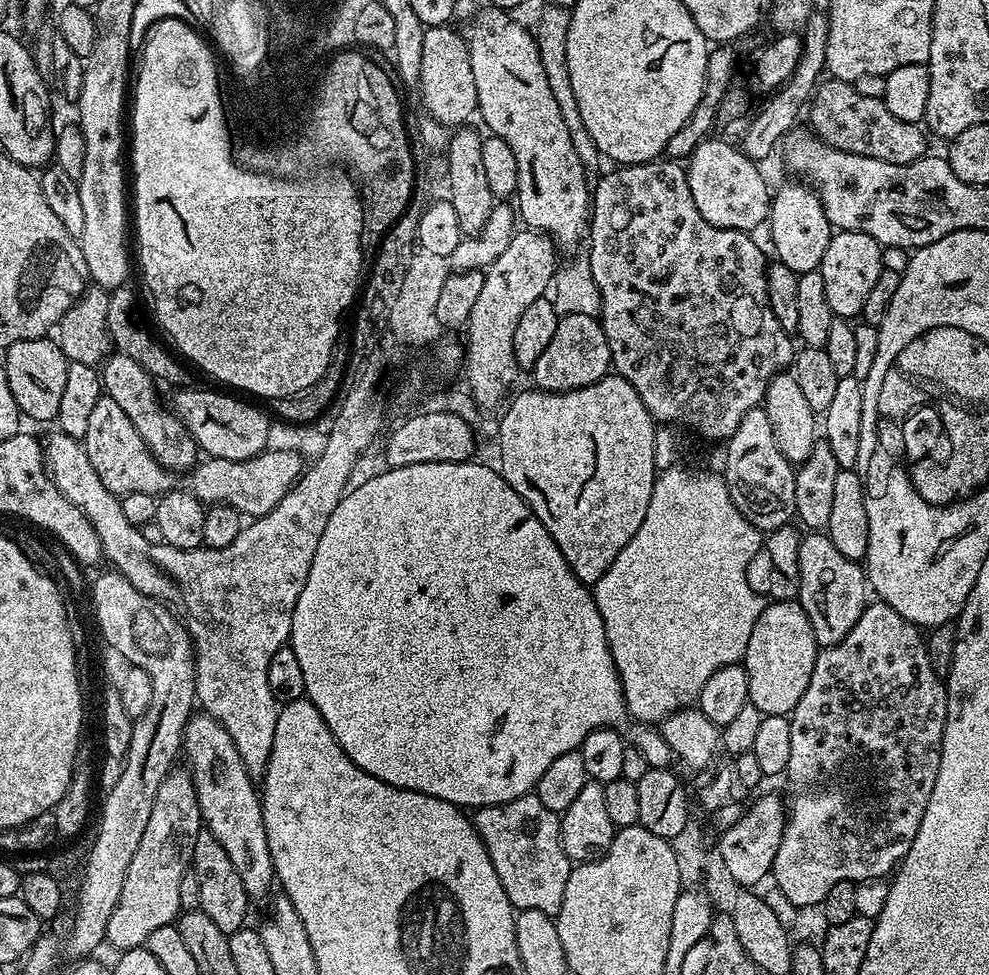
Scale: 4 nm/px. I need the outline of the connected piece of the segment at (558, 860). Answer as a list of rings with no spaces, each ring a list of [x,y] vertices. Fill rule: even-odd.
[[[529,794],[510,802],[475,809],[474,823],[476,833],[486,846],[486,854],[490,854],[490,862],[494,862],[494,874],[498,874],[498,882],[502,882],[502,890],[506,890],[506,898],[510,898],[513,909],[522,912],[542,910],[542,914],[555,918],[558,910],[562,910],[562,894],[566,894],[566,882],[574,867],[566,850],[562,850],[560,816],[546,810],[546,806],[542,806],[535,794]]]

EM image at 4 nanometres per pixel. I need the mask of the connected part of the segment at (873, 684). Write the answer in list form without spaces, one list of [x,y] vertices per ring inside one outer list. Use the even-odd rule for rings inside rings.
[[[883,602],[869,603],[865,607],[864,613],[858,618],[858,622],[854,622],[854,630],[850,630],[850,634],[846,634],[846,638],[842,638],[842,642],[838,642],[829,648],[820,648],[816,654],[816,661],[814,662],[814,674],[810,674],[810,686],[806,686],[806,694],[802,694],[802,698],[798,698],[798,706],[794,706],[794,710],[790,714],[790,762],[788,763],[788,770],[786,773],[786,780],[792,783],[792,788],[796,793],[792,796],[792,804],[787,805],[786,808],[786,823],[784,826],[784,833],[782,834],[782,842],[778,846],[778,854],[774,854],[774,862],[772,863],[772,870],[770,873],[771,879],[776,879],[774,884],[775,891],[786,894],[786,898],[790,898],[790,902],[795,908],[814,908],[823,905],[826,894],[830,894],[833,886],[838,886],[838,882],[846,882],[851,880],[853,882],[861,882],[860,880],[880,880],[891,877],[895,873],[897,867],[904,860],[904,856],[910,850],[910,846],[914,842],[914,834],[918,834],[918,826],[922,822],[922,814],[926,814],[926,802],[930,802],[930,794],[934,794],[934,782],[938,778],[938,766],[940,765],[940,755],[942,754],[942,734],[944,727],[948,721],[948,689],[945,681],[934,670],[934,666],[930,666],[930,654],[928,653],[928,645],[926,643],[926,636],[917,625],[912,624],[906,618],[902,618],[902,614],[898,614],[898,610],[894,610],[890,605]],[[855,760],[860,760],[860,788],[852,789],[844,785],[844,780],[840,775],[844,772],[844,767],[847,764],[852,764]]]

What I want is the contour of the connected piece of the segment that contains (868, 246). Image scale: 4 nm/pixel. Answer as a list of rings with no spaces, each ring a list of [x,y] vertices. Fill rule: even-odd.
[[[837,231],[832,237],[830,246],[826,246],[826,254],[822,254],[819,272],[822,283],[826,286],[826,302],[830,302],[833,317],[859,317],[866,306],[866,298],[874,282],[878,282],[878,274],[882,267],[882,246],[870,234]]]

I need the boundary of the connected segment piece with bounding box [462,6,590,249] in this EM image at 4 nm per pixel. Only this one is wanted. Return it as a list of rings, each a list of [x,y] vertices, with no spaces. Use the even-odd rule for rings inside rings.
[[[485,6],[462,28],[470,54],[470,70],[474,70],[474,86],[478,90],[478,116],[479,119],[484,119],[487,131],[502,138],[506,146],[510,146],[510,154],[514,154],[518,170],[514,204],[518,209],[519,219],[523,223],[525,220],[529,229],[548,233],[561,249],[572,248],[579,242],[580,235],[582,240],[590,220],[590,180],[588,184],[584,177],[586,169],[578,158],[578,150],[574,150],[574,142],[570,142],[570,130],[566,130],[562,110],[558,110],[558,102],[554,102],[554,90],[550,90],[546,70],[542,70],[542,58],[535,35],[508,16],[511,15],[507,11]]]

